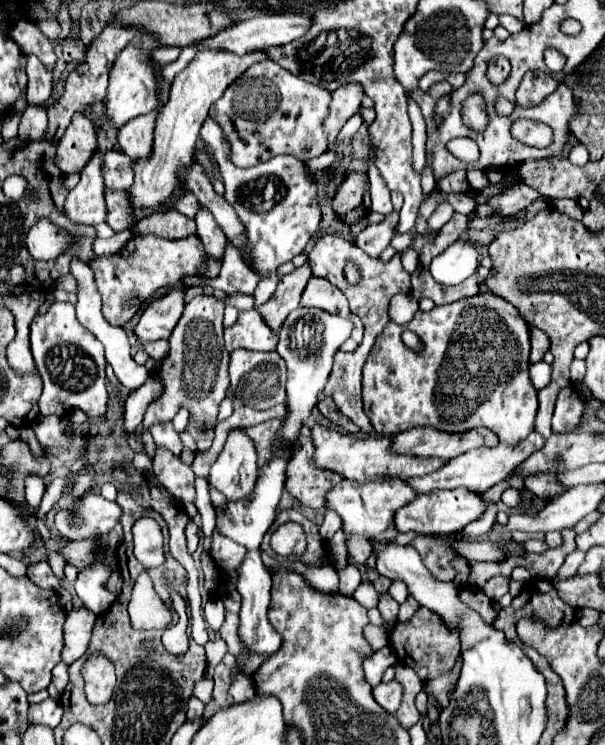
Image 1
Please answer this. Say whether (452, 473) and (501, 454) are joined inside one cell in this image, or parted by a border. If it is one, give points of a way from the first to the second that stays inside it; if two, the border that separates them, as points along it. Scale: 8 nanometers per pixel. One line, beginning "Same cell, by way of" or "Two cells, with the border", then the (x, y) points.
Same cell, by way of (476, 462)

